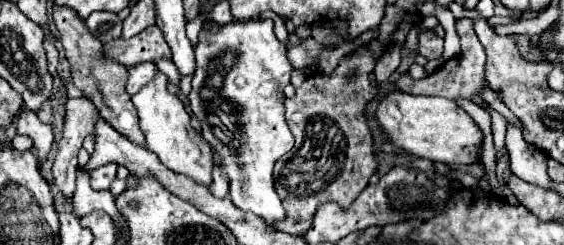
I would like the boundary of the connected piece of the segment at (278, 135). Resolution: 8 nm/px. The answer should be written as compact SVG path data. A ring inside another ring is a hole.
M251 19L221 25L217 31L201 29L195 45L195 59L199 55L199 71L193 75L193 89L189 93L189 107L203 125L203 137L217 151L223 173L229 177L229 197L235 207L251 211L271 221L281 221L285 209L273 187L273 167L281 155L291 151L293 135L285 123L285 85L289 85L293 67L285 55L285 45L277 41L271 19ZM213 89L215 95L229 101L237 113L239 125L239 147L221 143L207 121L203 91Z

